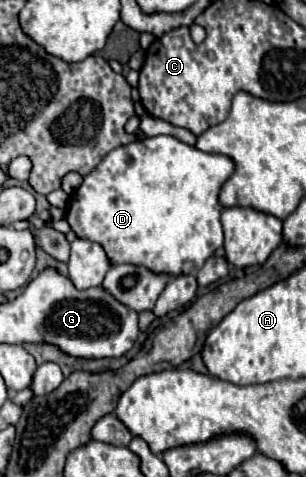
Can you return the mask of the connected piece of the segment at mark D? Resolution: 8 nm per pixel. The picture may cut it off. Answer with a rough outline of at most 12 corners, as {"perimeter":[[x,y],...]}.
{"perimeter":[[114,148],[70,200],[112,264],[192,274],[222,246],[232,158]]}

